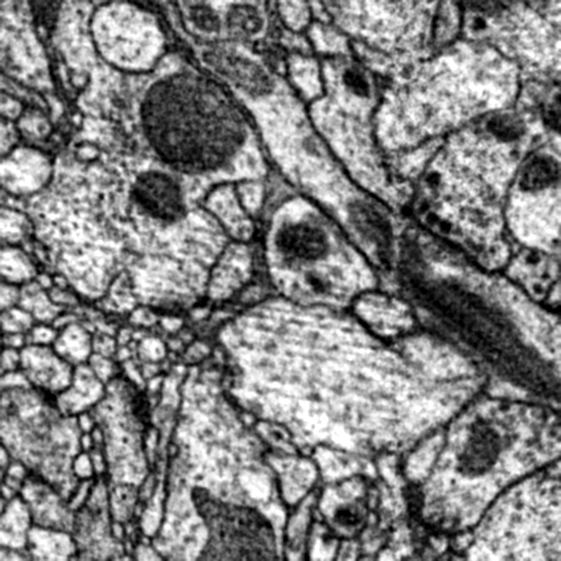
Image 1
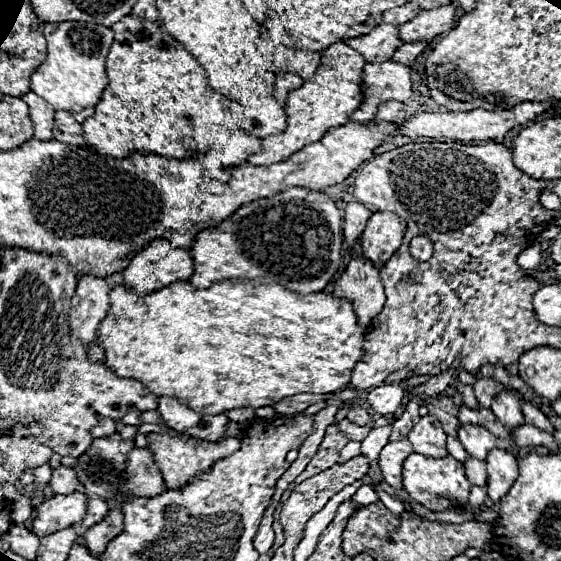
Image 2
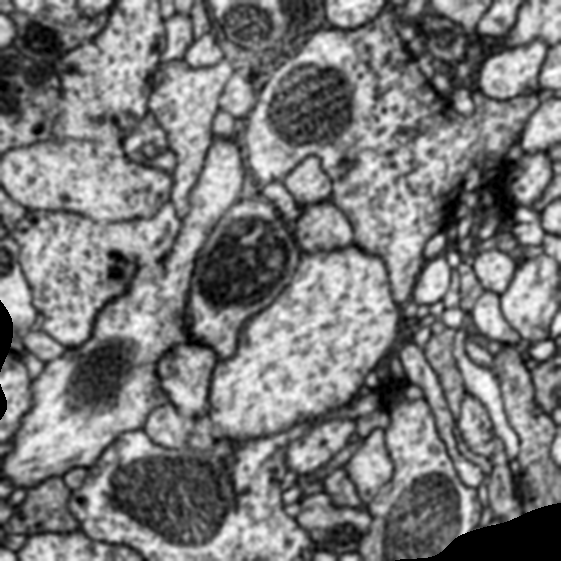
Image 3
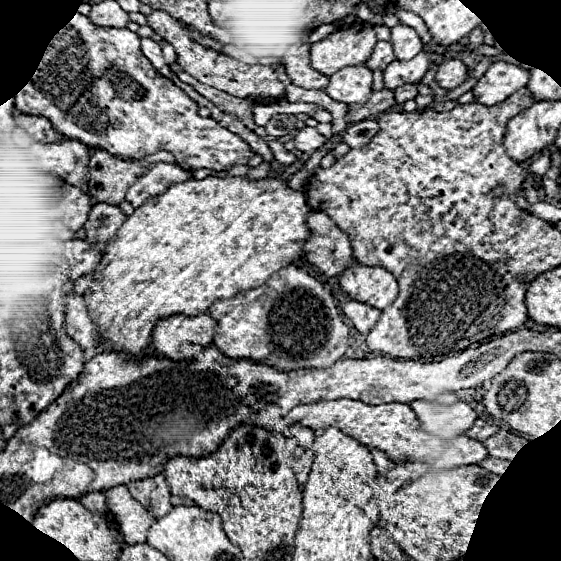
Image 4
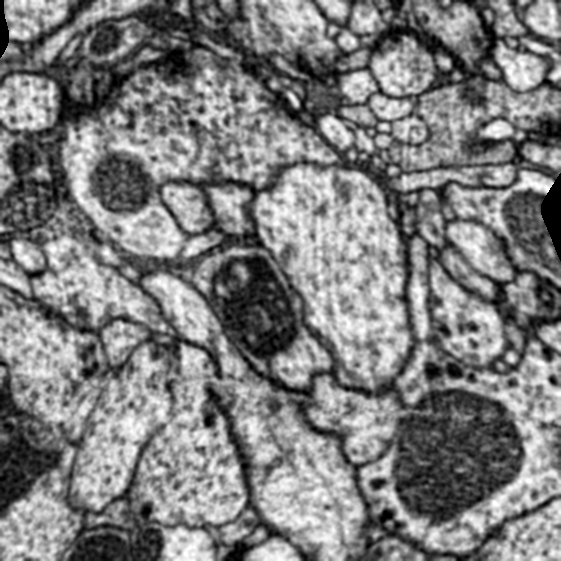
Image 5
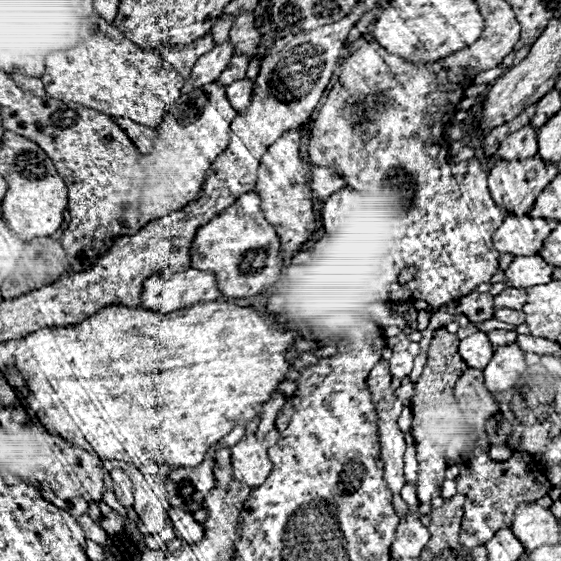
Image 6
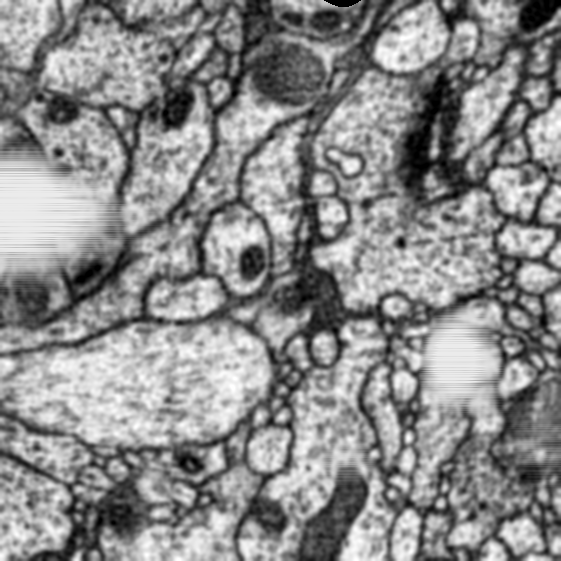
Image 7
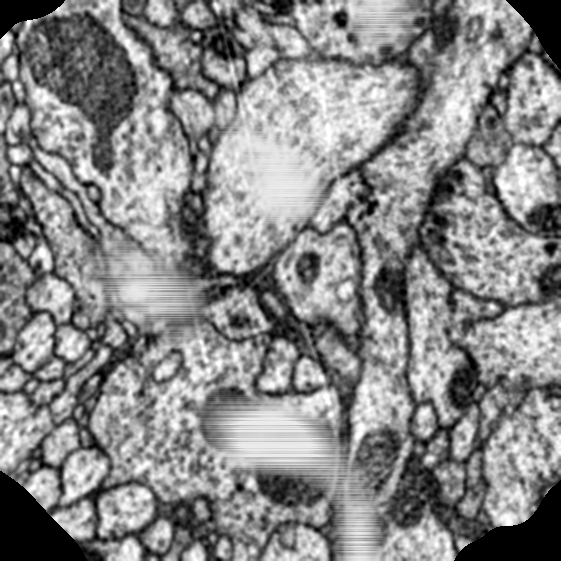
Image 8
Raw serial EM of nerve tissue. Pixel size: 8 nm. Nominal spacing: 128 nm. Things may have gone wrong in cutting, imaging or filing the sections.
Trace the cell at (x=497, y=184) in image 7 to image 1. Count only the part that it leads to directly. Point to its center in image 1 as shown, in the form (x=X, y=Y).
(x=25, y=170)

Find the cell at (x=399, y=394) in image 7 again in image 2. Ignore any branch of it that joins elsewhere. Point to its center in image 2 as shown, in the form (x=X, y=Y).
(x=385, y=400)

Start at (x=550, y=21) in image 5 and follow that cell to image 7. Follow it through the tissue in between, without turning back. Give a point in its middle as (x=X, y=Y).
(x=522, y=534)

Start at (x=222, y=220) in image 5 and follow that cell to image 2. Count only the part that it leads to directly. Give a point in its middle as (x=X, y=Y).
(x=362, y=283)

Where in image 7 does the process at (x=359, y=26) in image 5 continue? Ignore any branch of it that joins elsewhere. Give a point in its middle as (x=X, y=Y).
(x=512, y=347)

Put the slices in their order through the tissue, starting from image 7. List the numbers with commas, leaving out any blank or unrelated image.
7, 6, 8, 1, 4, 2, 3, 5

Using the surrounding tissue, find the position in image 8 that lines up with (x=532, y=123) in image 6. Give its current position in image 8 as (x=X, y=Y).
(x=158, y=547)

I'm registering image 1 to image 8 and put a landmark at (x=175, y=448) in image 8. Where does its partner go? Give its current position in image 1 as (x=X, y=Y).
(x=103, y=200)

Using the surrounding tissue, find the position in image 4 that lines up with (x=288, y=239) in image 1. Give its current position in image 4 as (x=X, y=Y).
(x=311, y=317)

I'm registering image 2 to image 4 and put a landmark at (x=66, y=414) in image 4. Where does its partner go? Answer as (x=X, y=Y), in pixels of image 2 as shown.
(x=36, y=229)

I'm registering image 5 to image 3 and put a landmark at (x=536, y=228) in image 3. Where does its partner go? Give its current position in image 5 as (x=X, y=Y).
(x=341, y=39)

